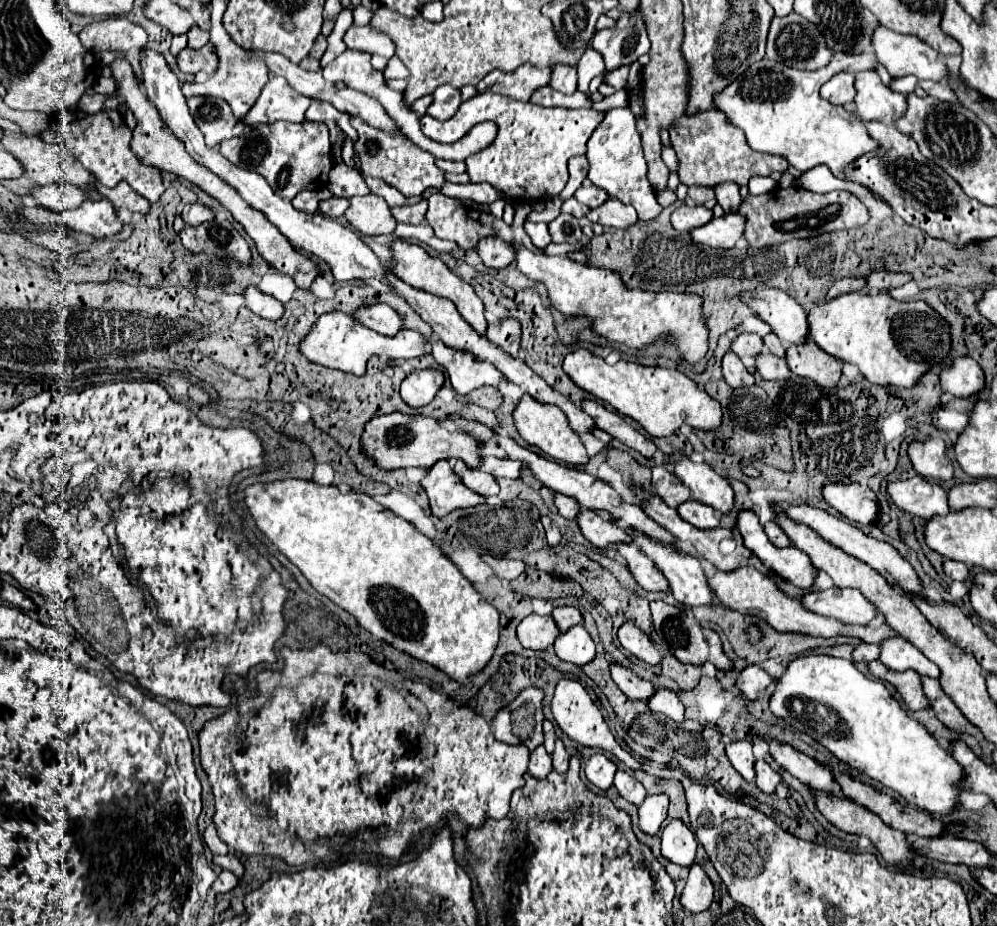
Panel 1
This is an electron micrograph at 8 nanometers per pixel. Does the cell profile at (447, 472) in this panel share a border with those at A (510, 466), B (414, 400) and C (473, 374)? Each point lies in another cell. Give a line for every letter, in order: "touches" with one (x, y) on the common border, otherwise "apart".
A: apart
B: apart
C: apart

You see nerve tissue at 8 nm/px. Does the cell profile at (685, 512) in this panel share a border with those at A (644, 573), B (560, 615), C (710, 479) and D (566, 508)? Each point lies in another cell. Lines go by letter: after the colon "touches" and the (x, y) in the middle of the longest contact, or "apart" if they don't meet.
A: apart
B: apart
C: touches (706, 504)
D: apart

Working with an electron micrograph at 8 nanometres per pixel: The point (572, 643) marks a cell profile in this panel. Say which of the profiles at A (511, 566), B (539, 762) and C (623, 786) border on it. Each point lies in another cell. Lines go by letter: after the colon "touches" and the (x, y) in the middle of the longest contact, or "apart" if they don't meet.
A: apart
B: apart
C: apart

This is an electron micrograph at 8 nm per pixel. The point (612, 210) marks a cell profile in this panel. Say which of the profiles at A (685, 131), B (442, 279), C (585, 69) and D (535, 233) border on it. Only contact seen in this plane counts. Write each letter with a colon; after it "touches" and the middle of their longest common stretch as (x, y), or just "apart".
A: apart
B: apart
C: apart
D: apart

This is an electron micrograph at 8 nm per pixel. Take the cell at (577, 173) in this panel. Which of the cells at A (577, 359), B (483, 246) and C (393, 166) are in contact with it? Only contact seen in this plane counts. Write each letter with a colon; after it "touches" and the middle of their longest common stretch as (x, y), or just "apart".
A: apart
B: apart
C: apart

